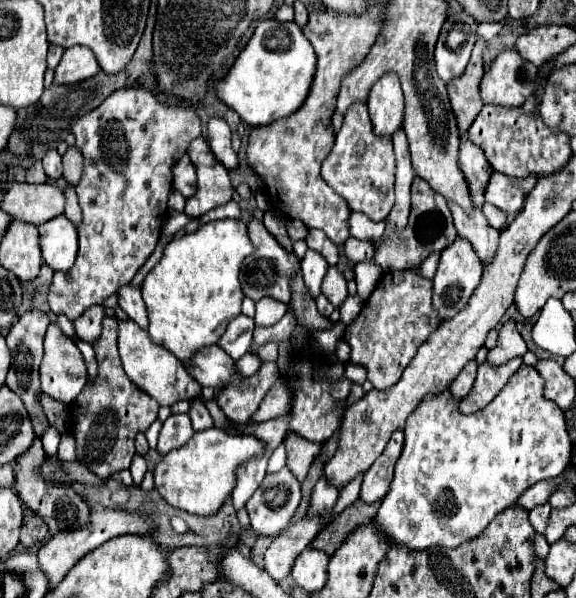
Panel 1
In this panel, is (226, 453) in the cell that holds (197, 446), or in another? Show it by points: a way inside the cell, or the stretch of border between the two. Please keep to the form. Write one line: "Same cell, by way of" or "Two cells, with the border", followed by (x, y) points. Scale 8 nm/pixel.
Same cell, by way of (211, 452)

